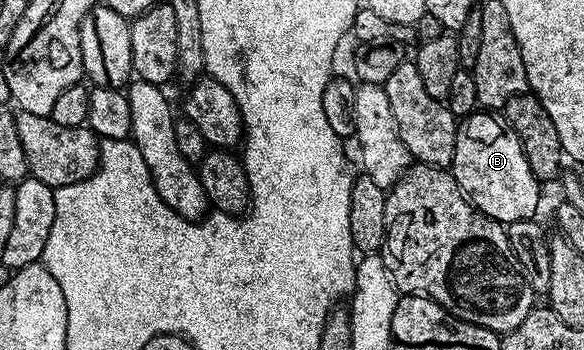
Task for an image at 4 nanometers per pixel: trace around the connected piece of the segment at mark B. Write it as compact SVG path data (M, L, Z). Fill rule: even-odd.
M475 111L458 121L452 172L470 204L494 221L529 221L537 214L540 183L528 167L516 131L497 112Z

